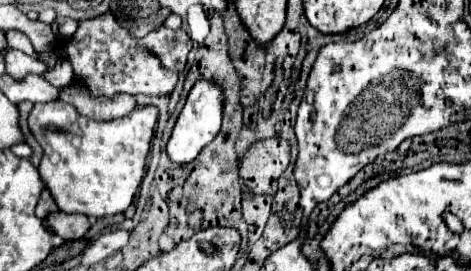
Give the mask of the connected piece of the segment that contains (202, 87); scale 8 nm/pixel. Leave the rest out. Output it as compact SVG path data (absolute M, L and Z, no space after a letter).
M198 80L190 94L188 94L188 100L176 120L176 126L174 126L174 132L168 140L168 156L172 162L176 164L188 164L192 162L198 152L210 144L216 134L220 132L220 124L222 124L222 110L224 110L224 88L214 82L214 80Z

